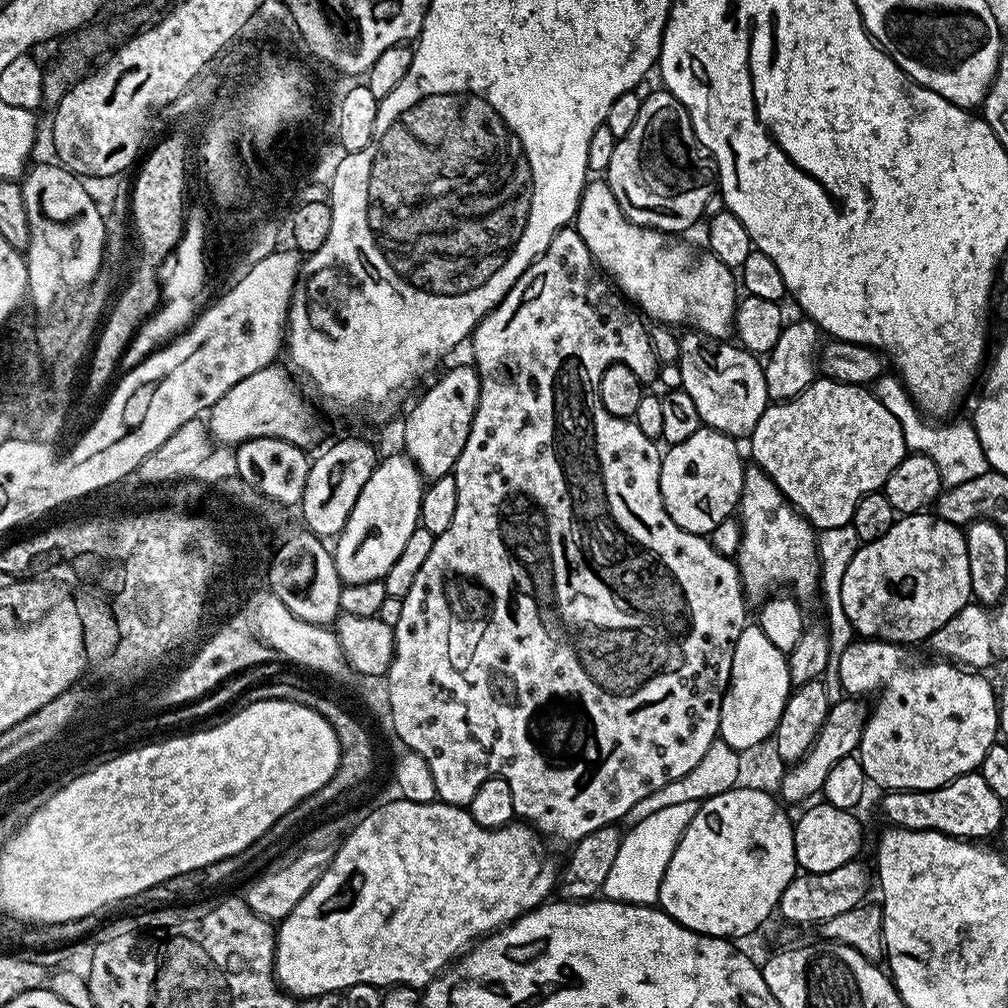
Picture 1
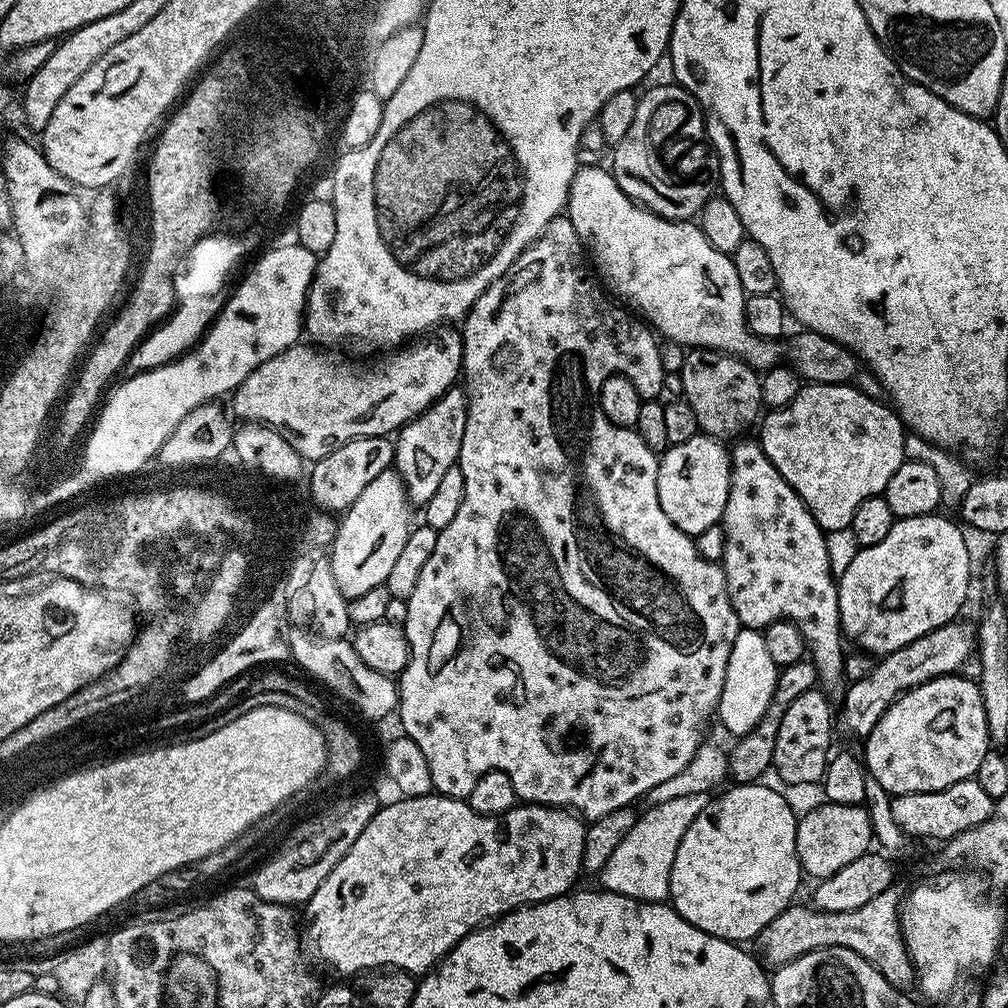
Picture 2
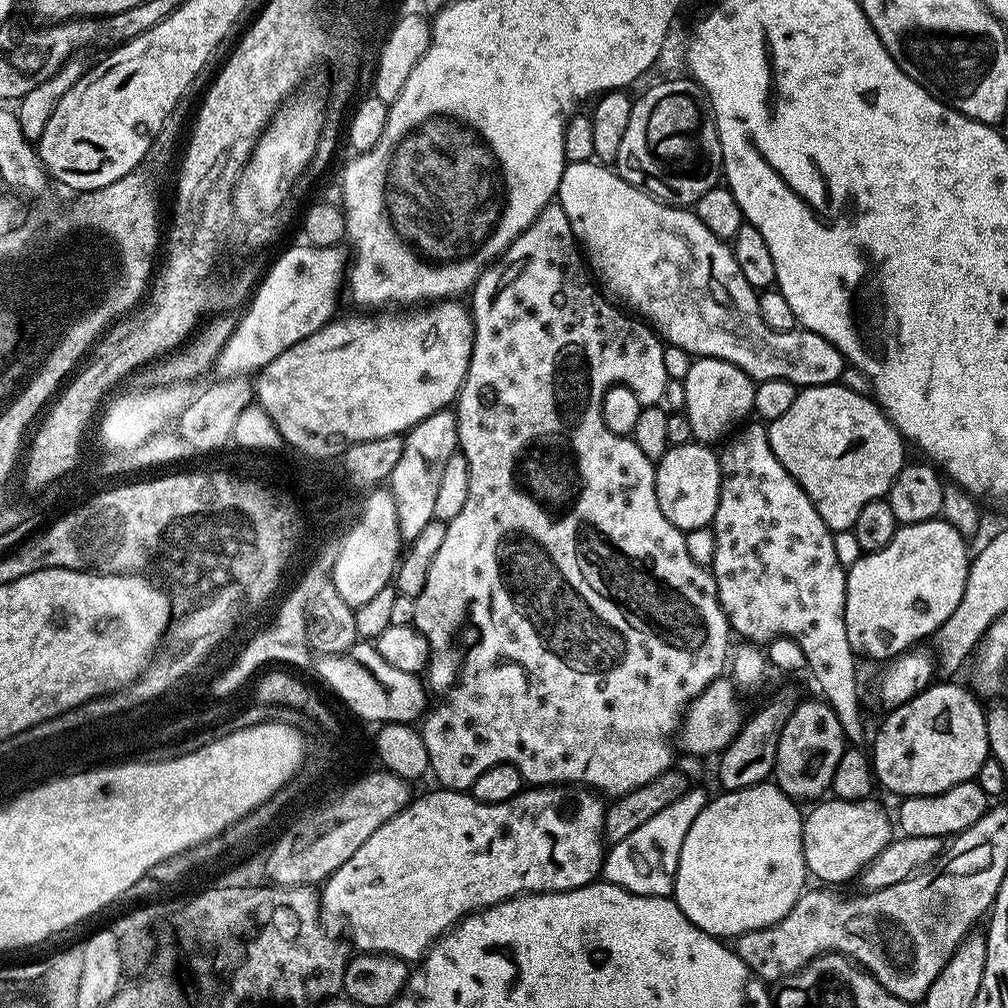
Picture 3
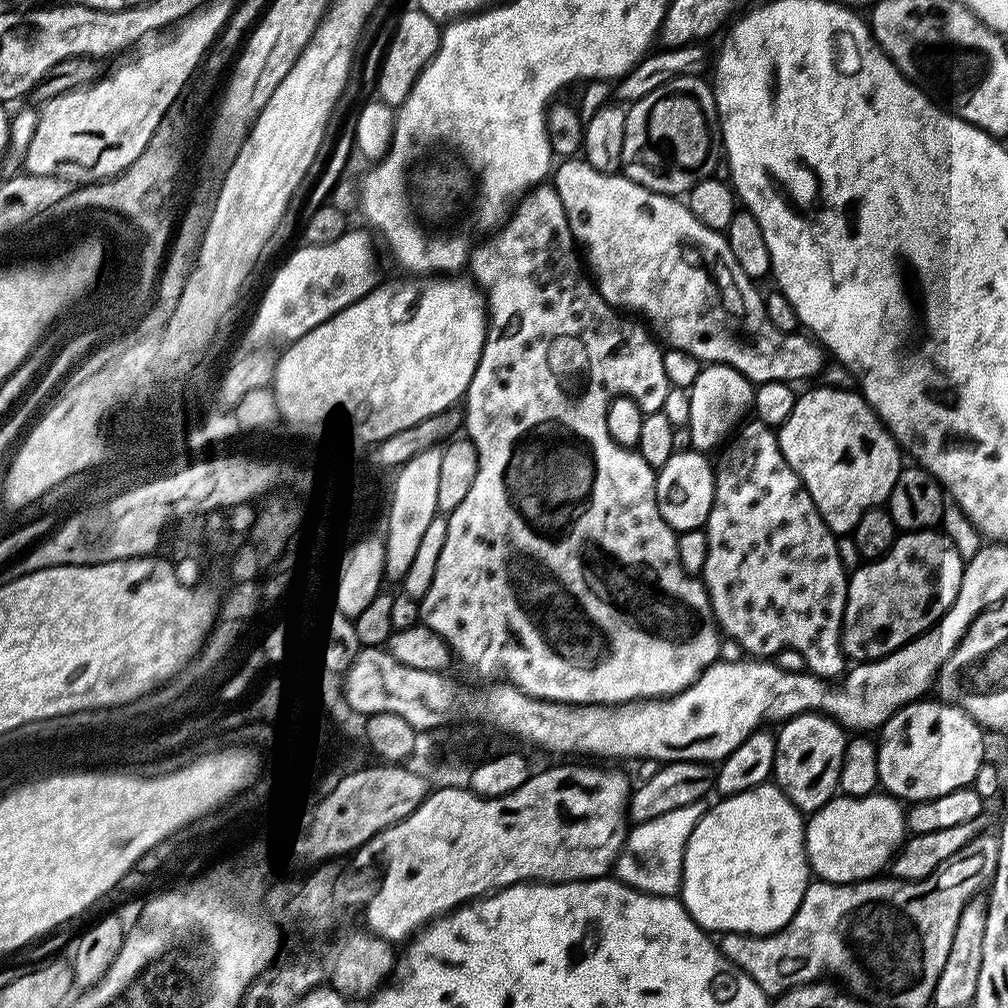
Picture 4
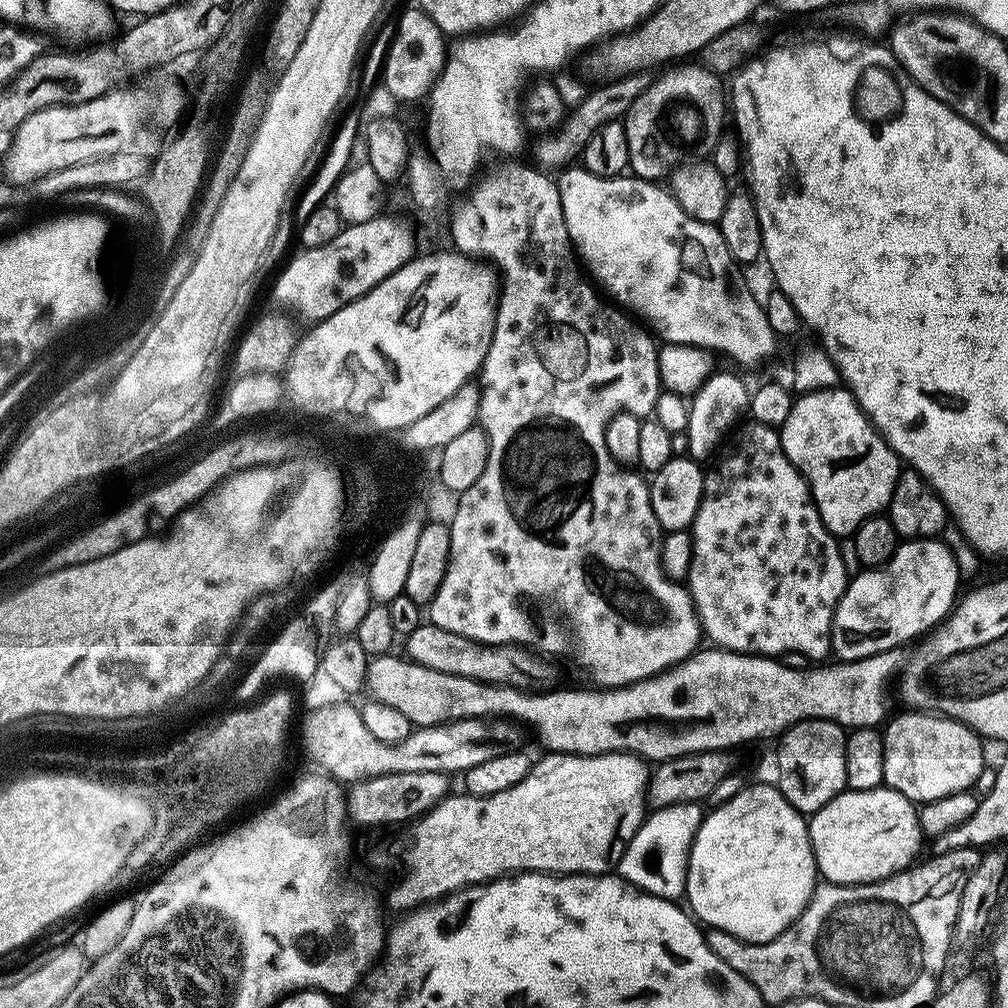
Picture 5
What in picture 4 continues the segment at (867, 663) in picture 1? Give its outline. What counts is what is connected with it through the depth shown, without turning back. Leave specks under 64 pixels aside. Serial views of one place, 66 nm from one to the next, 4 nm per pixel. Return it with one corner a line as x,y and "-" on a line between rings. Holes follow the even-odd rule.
921,698
911,704
907,704
904,708
899,708
895,714
891,716
885,723
883,728
879,729
880,745
875,749
878,754
878,784
885,793
891,794
904,802
916,802
922,800
933,800
942,794
950,794
955,788
961,785
971,785
972,779
976,777
976,772
980,769
981,761
978,759
978,741
981,739
982,732
978,727
976,720
970,718
970,714
963,712
957,704
949,704
939,698

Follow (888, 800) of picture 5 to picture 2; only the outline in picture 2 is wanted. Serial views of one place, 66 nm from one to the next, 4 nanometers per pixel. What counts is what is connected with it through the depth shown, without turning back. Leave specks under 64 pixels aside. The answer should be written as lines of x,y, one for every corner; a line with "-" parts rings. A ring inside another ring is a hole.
821,802
817,808
799,817
796,826
796,853
800,867
815,878
823,878
850,866
854,858
873,847
872,820
867,807
859,804
829,804

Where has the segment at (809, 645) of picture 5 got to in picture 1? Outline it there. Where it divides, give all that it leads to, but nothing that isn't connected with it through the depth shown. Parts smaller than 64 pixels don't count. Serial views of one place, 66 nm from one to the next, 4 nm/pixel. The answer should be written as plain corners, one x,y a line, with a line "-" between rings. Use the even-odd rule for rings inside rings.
755,466
744,469
738,519
741,523
740,549
734,559
749,605
763,604
773,593
783,589
780,588
783,584
793,584
795,595
804,602
817,595
820,578
817,529
786,499
782,490
774,486
772,479

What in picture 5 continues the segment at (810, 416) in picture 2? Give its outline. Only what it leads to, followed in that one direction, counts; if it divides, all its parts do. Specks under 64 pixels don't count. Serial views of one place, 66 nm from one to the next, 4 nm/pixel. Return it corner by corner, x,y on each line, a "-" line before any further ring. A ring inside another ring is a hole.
829,390
819,395
801,395
793,403
790,418
786,418
779,433
784,453
808,481
812,501
816,504
822,522
832,531
833,536
843,538
851,537
858,530
858,526
866,522
866,518
881,515
891,505
892,495
896,493
896,485
902,476
902,461
877,432
871,420
862,415
860,405
855,402
849,403
847,399
836,400
836,394
835,391
-
847,416
852,419
848,428
844,425

